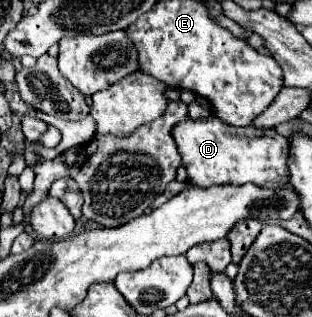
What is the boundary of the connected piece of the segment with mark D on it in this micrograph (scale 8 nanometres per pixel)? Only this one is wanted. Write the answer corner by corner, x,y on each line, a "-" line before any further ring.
217,117
205,121
185,119
173,129
173,139
181,151
183,165
187,167
189,181
197,187
211,185
245,185
253,183
257,187
277,189
289,183
289,141
275,131
257,131
253,127
229,127

